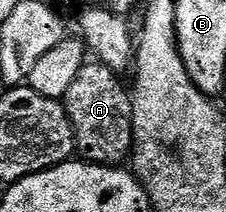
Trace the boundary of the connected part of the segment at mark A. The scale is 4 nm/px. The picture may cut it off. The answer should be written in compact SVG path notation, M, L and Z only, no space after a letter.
M101 63L83 65L72 87L68 87L64 104L74 127L77 152L95 163L122 163L131 156L134 147L132 131L131 90L122 86L122 77Z

